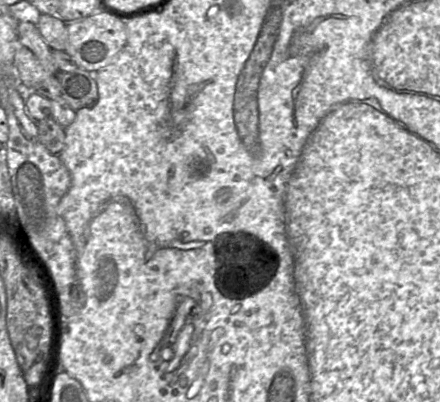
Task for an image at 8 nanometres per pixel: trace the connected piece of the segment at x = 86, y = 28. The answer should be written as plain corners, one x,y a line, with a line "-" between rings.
98,10
99,12
84,19
66,23
64,51
71,56
77,67
89,72
97,72
110,65
127,41
125,22
105,10

